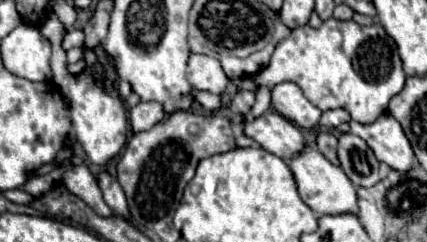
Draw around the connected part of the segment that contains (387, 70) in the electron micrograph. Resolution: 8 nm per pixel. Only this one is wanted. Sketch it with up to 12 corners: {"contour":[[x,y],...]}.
{"contour":[[374,23],[296,27],[256,79],[243,124],[282,81],[372,123],[404,87]]}

